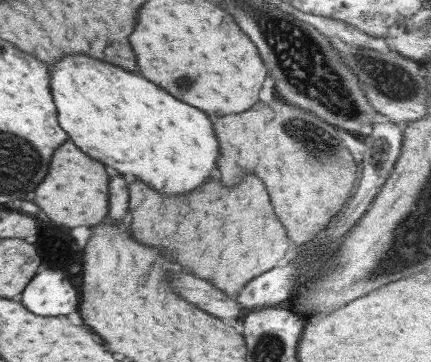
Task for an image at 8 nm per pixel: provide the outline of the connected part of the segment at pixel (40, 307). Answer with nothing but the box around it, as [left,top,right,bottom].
[21,270,79,316]

